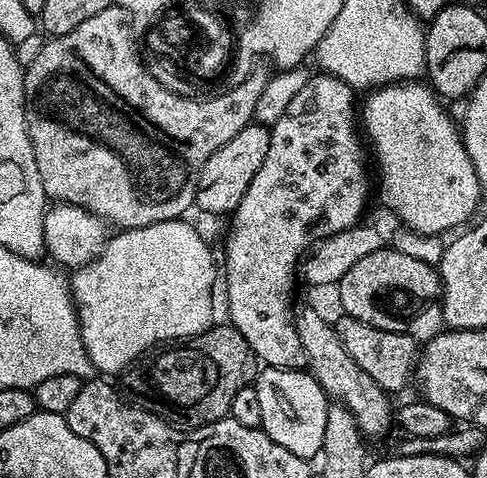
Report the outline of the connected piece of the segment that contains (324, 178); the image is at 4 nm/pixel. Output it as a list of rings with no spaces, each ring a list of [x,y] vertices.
[[[323,72],[313,73],[302,92],[290,100],[286,112],[272,123],[268,131],[270,148],[266,148],[266,160],[262,160],[262,168],[258,168],[254,180],[250,180],[246,196],[242,196],[238,208],[230,215],[232,227],[224,242],[224,262],[222,258],[222,278],[228,290],[226,314],[232,317],[229,318],[231,325],[246,336],[250,348],[265,367],[296,368],[301,365],[302,351],[292,310],[292,289],[296,286],[297,270],[306,251],[314,239],[325,239],[350,229],[363,219],[360,217],[368,202],[370,158],[358,129],[358,98],[356,102],[352,93],[353,87],[342,79]]]

